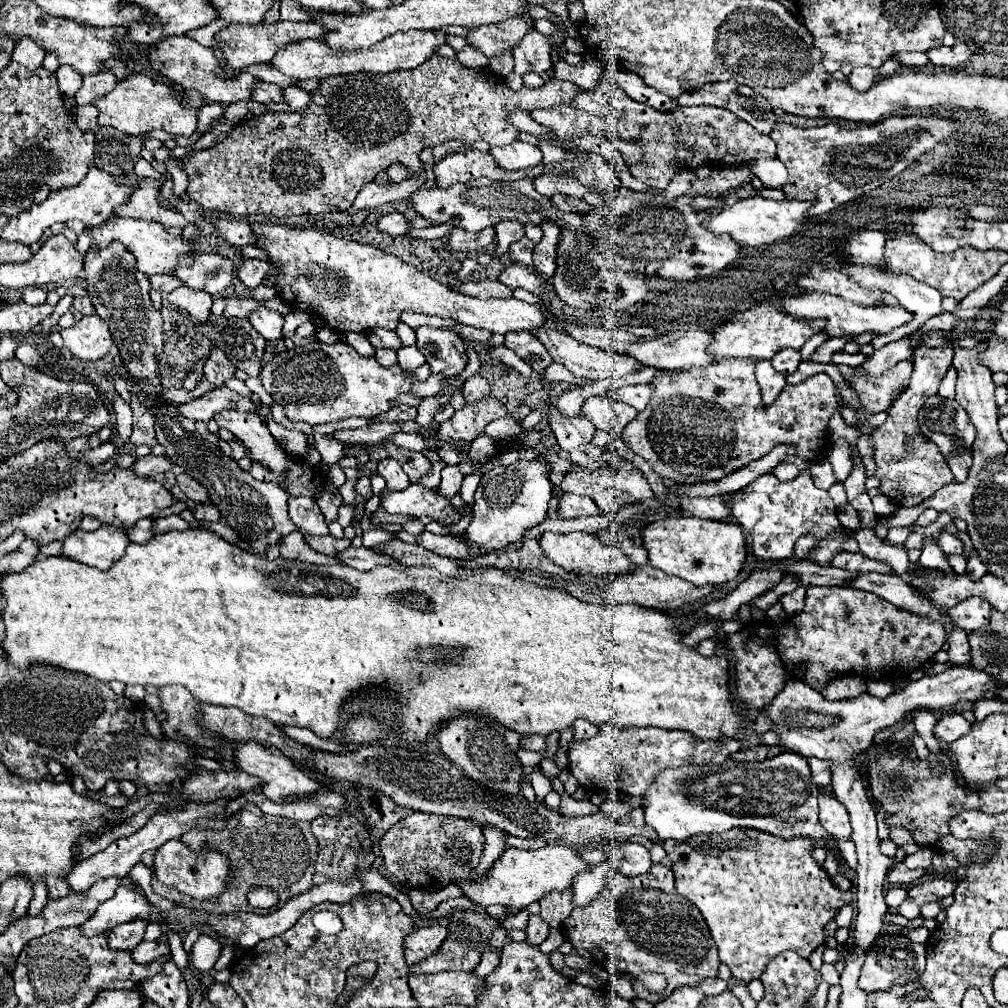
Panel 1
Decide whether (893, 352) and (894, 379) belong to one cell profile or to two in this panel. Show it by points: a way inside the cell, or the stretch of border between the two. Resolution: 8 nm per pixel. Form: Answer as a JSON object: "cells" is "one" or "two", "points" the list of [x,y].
{"cells":"two","points":[[858,369],[868,376],[880,376],[887,373],[892,367],[895,367],[900,361],[913,360]]}

